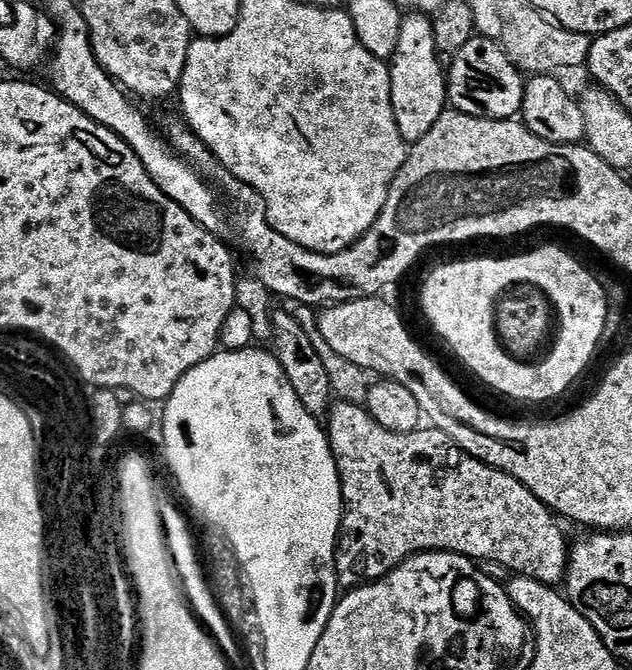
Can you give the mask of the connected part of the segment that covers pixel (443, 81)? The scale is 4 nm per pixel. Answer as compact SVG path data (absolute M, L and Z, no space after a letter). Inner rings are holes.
M408 14L401 19L398 30L398 46L394 50L390 61L390 90L392 91L392 105L394 106L394 118L398 122L398 130L402 138L409 142L420 140L438 122L438 118L449 107L448 82L446 68L442 63L442 56L436 51L435 30L433 21L424 14Z

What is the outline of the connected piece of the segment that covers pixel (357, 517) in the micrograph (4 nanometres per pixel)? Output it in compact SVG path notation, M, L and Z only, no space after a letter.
M336 402L328 410L326 435L340 471L340 485L344 495L344 521L340 524L340 538L336 541L336 579L341 589L351 590L373 580L380 580L387 572L392 572L399 566L402 561L409 560L411 556L417 556L420 552L446 551L480 562L480 552L476 552L476 548L504 548L504 540L500 540L500 544L492 540L492 536L496 536L496 520L508 520L508 516L512 516L512 508L520 512L520 504L516 504L516 500L520 500L520 496L516 496L516 488L521 488L523 483L518 482L513 475L491 467L480 459L474 459L469 452L457 446L454 440L440 428L422 426L415 432L406 434L388 432L382 426L378 426L378 422L374 422L367 407Z

